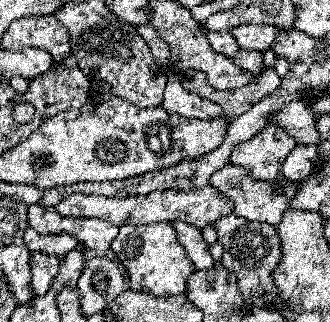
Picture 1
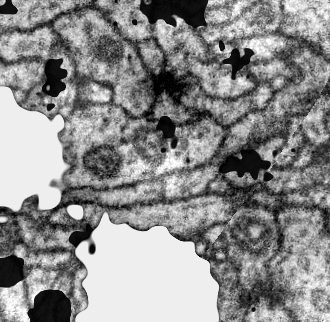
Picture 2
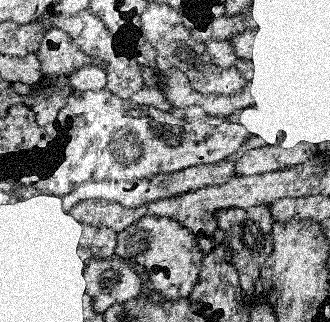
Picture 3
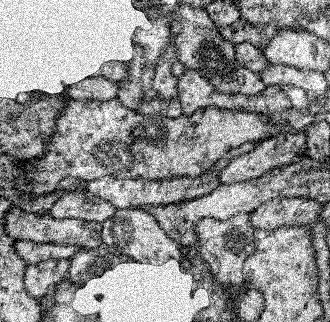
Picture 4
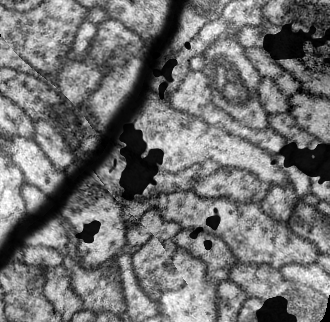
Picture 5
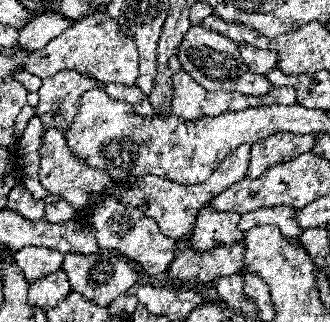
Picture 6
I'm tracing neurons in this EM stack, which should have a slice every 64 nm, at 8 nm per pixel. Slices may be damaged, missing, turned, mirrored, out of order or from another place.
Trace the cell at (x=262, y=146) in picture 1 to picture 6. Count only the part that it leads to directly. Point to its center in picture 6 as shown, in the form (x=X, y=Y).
(x=276, y=148)

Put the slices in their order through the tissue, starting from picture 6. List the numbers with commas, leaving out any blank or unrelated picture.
6, 5, 4, 3, 2, 1

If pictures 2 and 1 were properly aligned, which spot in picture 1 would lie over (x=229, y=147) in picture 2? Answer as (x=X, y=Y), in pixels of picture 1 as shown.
(x=235, y=138)

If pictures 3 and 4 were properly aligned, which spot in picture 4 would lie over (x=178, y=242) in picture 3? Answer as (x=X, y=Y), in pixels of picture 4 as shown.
(x=161, y=243)

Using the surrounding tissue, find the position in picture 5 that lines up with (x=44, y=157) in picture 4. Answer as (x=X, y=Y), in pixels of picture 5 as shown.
(x=74, y=93)

